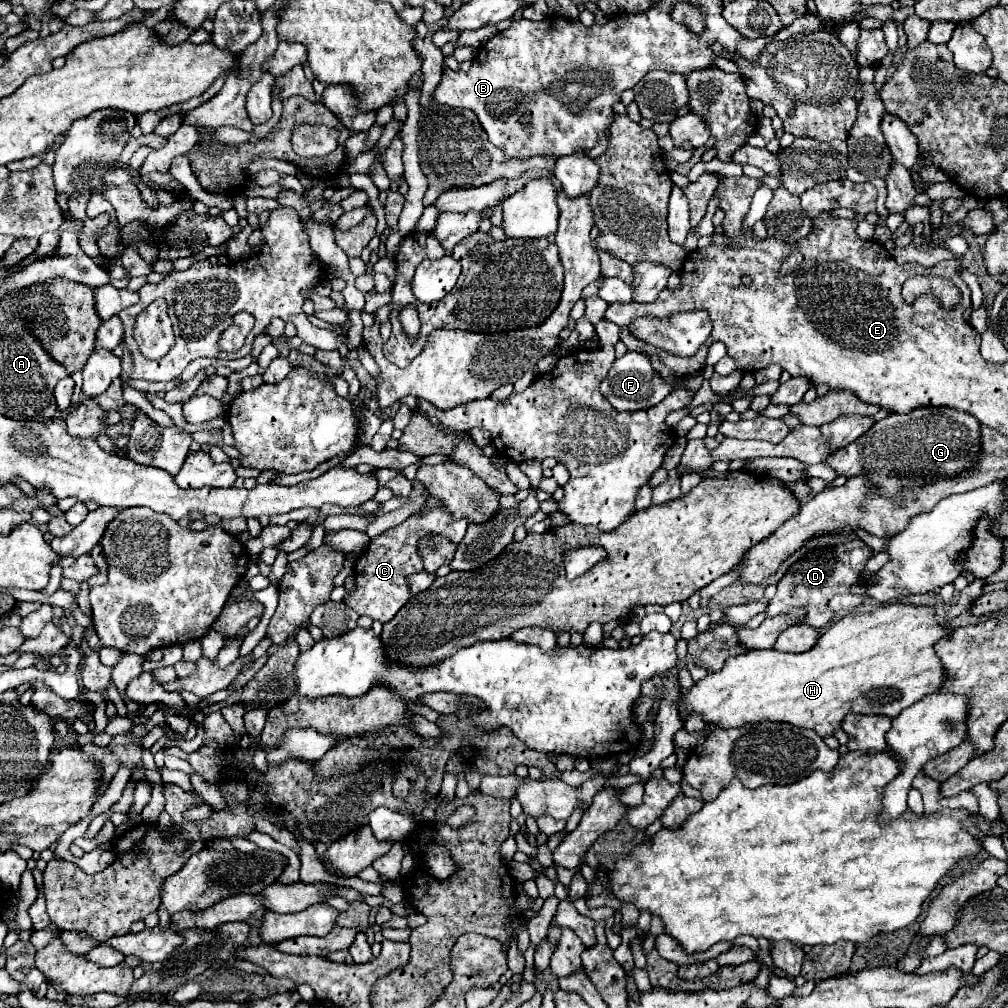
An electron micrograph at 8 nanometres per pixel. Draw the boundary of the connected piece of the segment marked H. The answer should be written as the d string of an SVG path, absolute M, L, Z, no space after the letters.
M894 602L880 606L874 612L854 612L834 622L808 652L784 654L776 650L750 650L740 656L732 656L720 672L708 674L696 682L684 696L690 712L702 714L710 724L722 728L736 728L746 722L790 722L800 728L812 728L822 738L834 734L840 728L846 714L884 714L894 718L904 708L918 702L922 696L942 688L946 680L944 666L936 656L936 642L948 638L952 630L938 624L932 606L912 606Z

